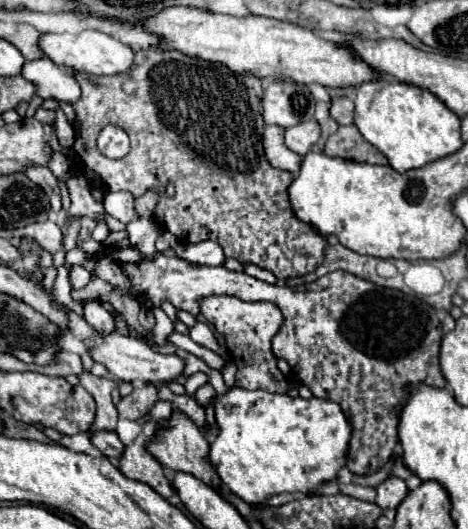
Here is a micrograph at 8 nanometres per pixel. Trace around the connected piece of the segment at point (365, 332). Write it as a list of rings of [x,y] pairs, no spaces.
[[[132,246],[124,250],[122,248],[104,250],[100,252],[98,262],[100,266],[96,276],[110,282],[112,286],[126,290],[134,296],[148,296],[156,306],[160,306],[162,300],[170,300],[176,308],[182,308],[194,316],[198,316],[200,302],[208,296],[230,294],[230,296],[238,296],[244,302],[264,300],[276,304],[284,314],[284,324],[272,340],[272,350],[278,358],[284,358],[288,362],[288,366],[296,372],[302,384],[306,384],[312,390],[316,398],[326,398],[340,404],[348,424],[352,426],[352,442],[348,448],[346,466],[354,474],[376,472],[392,456],[394,446],[398,444],[398,414],[408,400],[408,392],[406,392],[408,384],[424,382],[438,388],[446,384],[438,364],[438,352],[442,340],[440,320],[436,316],[436,310],[414,294],[404,294],[400,290],[390,290],[390,288],[378,288],[376,284],[370,284],[342,270],[322,276],[314,284],[290,288],[280,284],[268,284],[244,272],[226,270],[224,266],[196,266],[176,256],[158,254],[156,258],[144,258]]]

